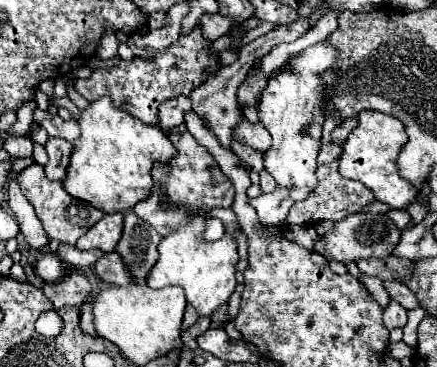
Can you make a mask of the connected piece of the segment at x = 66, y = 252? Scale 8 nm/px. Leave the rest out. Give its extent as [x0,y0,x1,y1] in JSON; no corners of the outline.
[58,243,104,267]

